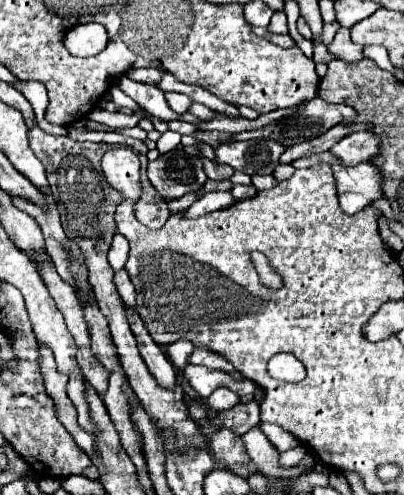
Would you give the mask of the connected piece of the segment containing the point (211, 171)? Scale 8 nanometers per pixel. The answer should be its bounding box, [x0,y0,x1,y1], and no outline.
[205,160,233,180]

